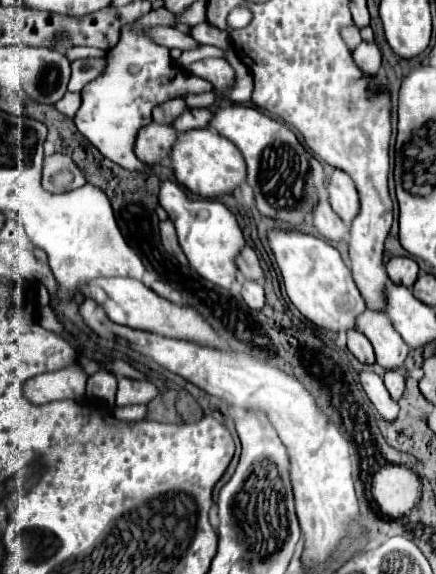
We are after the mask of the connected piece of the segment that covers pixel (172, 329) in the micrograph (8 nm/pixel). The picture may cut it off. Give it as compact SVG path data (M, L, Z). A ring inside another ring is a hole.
M92 279L82 287L82 293L86 299L94 299L98 305L102 305L104 313L108 315L110 321L132 327L132 329L142 329L142 331L152 331L160 333L166 337L176 337L176 339L186 339L186 341L196 341L202 345L210 347L226 347L224 341L214 333L214 329L196 313L192 307L180 307L174 305L160 295L156 295L152 289L148 289L144 283L136 279Z

